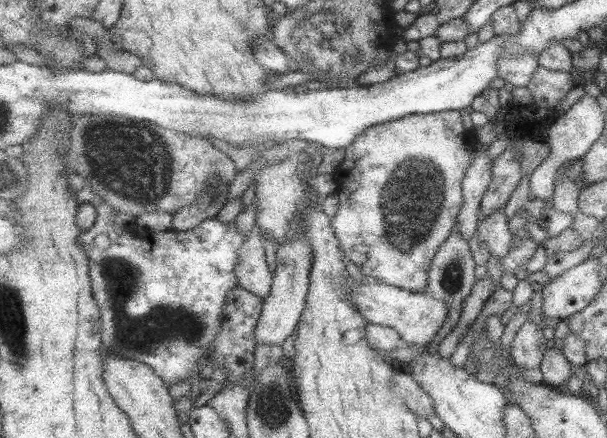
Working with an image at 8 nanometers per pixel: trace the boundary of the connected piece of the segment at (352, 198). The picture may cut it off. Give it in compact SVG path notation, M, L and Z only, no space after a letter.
M458 110L436 112L432 114L410 115L401 119L390 121L389 123L377 124L366 129L348 148L346 148L345 159L338 169L340 169L340 204L337 215L332 220L332 225L337 237L341 241L341 250L345 256L357 265L359 270L367 277L374 277L382 283L391 284L398 288L406 289L416 293L426 293L429 286L429 272L433 267L434 257L438 254L440 247L450 238L453 230L459 222L462 205L465 203L463 193L463 181L466 171L474 162L474 131L464 128L462 114Z

